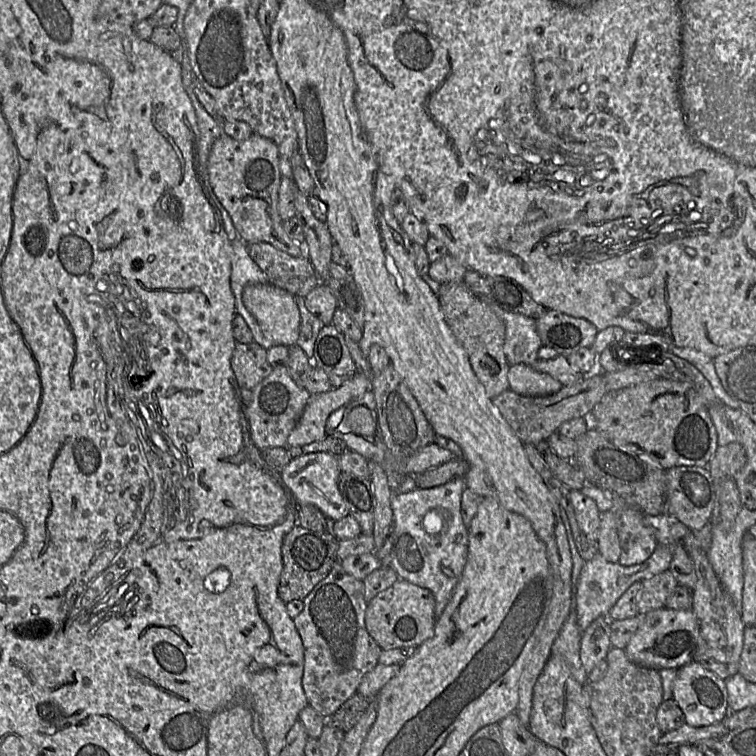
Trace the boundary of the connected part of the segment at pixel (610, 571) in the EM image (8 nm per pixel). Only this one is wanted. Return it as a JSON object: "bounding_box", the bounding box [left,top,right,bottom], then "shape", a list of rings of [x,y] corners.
{"bounding_box":[574,545,673,631],"shape":[[[658,545],[645,562],[636,565],[624,566],[617,562],[612,563],[599,554],[585,561],[574,590],[574,611],[579,629],[584,631],[595,619],[607,616],[612,606],[633,583],[669,570],[672,556],[673,549],[670,546]]]}

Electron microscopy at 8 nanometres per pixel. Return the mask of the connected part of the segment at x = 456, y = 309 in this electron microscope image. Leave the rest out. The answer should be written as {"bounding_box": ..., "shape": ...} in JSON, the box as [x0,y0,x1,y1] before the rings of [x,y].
{"bounding_box":[437,282,510,399],"shape":[[[464,282],[441,284],[437,296],[446,323],[458,343],[465,349],[471,367],[483,384],[487,395],[493,399],[508,390],[510,364],[504,353],[505,325],[503,321]]]}

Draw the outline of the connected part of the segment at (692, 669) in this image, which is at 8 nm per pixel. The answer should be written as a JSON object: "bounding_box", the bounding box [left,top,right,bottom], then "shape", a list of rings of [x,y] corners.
{"bounding_box":[673,661,729,727],"shape":[[[694,661],[678,669],[673,683],[673,700],[684,713],[685,723],[700,727],[723,722],[729,714],[728,693],[725,680]]]}

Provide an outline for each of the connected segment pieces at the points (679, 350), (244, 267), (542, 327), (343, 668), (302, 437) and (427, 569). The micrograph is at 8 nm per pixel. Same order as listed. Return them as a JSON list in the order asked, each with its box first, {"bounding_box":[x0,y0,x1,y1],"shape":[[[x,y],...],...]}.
[{"bounding_box":[670,346,739,409],"shape":[[[671,346],[670,352],[693,364],[709,381],[715,395],[724,405],[732,409],[739,409],[738,403],[734,401],[723,388],[716,373],[713,358],[701,351],[688,347]]]},{"bounding_box":[230,239,275,350],"shape":[[[241,239],[231,242],[232,270],[230,287],[234,297],[235,314],[239,314],[247,323],[252,332],[254,342],[268,350],[275,343],[261,330],[256,319],[248,311],[243,302],[243,290],[248,284],[268,283],[265,273],[248,254],[247,244]]]},{"bounding_box":[536,309,598,357],"shape":[[[546,309],[536,324],[542,344],[565,357],[580,348],[590,348],[598,333],[588,320],[551,309]]]},{"bounding_box":[293,562,382,719],"shape":[[[335,562],[329,574],[321,580],[303,600],[302,612],[293,620],[304,647],[302,687],[308,705],[329,719],[349,698],[357,693],[363,676],[378,665],[382,651],[369,635],[365,626],[368,603],[364,599],[364,583],[344,571],[340,562]]]},{"bounding_box":[286,372,372,447],"shape":[[[356,372],[338,388],[311,395],[299,421],[288,436],[286,447],[303,446],[324,439],[330,414],[370,390],[371,379],[372,375]]]},{"bounding_box":[390,477,468,619],"shape":[[[464,477],[443,485],[393,493],[392,549],[390,566],[399,579],[428,589],[435,600],[436,619],[442,614],[462,574],[468,552],[468,528],[461,513],[461,497],[467,488]]]}]

